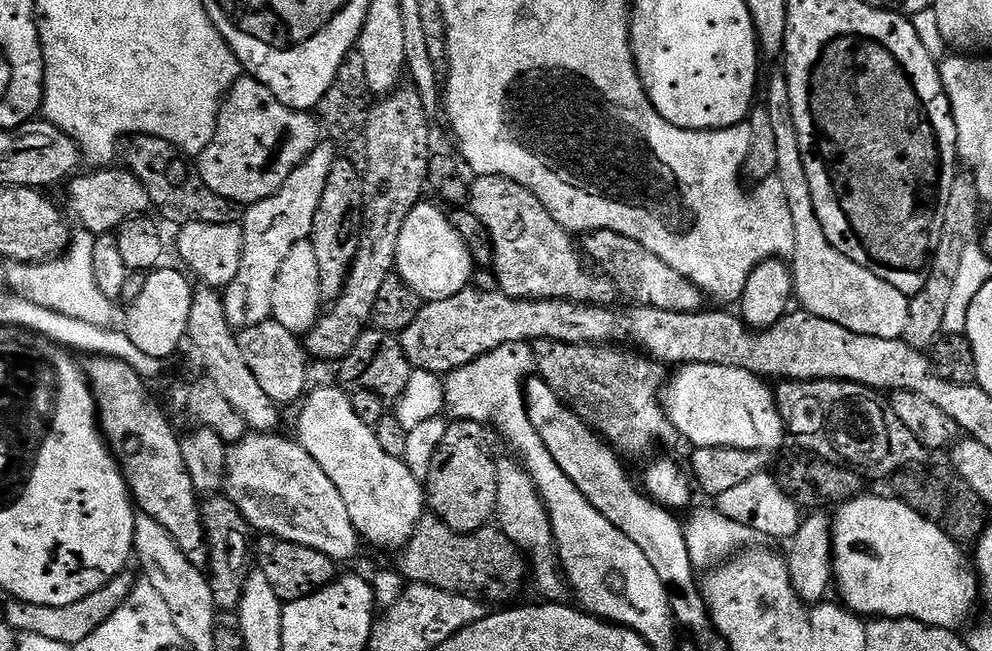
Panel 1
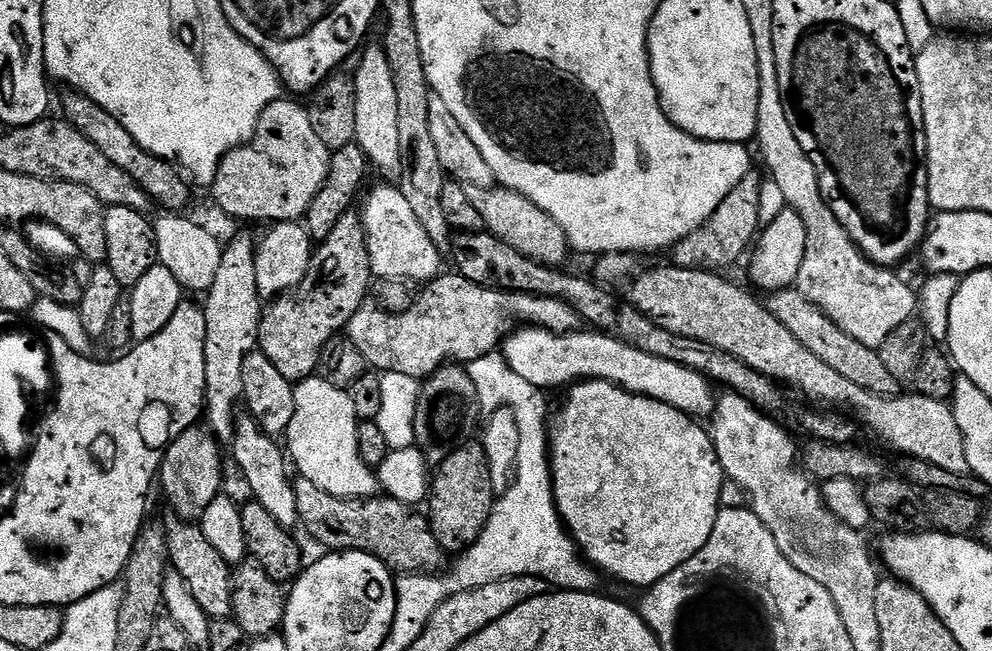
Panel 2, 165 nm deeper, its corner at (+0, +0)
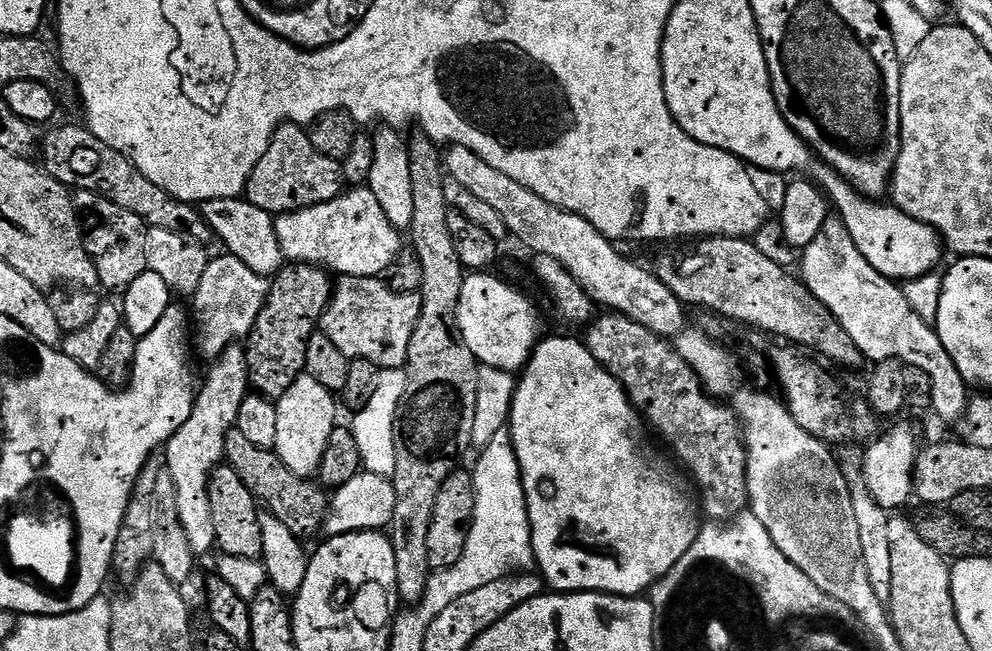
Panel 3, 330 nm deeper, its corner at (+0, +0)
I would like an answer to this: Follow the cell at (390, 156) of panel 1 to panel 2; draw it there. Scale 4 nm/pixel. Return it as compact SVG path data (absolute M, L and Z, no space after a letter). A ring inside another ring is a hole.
M349 210L338 218L326 239L319 241L306 278L302 278L291 294L275 297L269 303L272 305L263 309L258 350L274 362L278 374L287 380L308 379L315 373L320 357L329 345L347 329L350 318L354 318L369 299L373 279L364 221L357 213L355 216L355 211Z

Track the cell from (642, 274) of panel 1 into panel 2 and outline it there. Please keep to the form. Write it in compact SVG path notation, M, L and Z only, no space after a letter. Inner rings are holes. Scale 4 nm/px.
M667 267L641 271L627 289L627 303L642 310L650 322L662 326L662 330L670 330L670 334L734 354L734 358L746 362L746 366L758 370L758 374L769 376L789 389L797 388L802 395L813 400L809 400L813 405L831 406L851 414L882 443L901 452L904 458L942 466L942 470L950 470L950 474L968 472L962 430L958 430L958 422L954 422L951 403L919 394L870 394L862 390L862 386L854 386L854 382L842 378L842 374L826 366L822 358L814 358L814 354L810 354L810 350L806 350L806 346L802 346L802 342L798 342L798 338L794 338L774 314L770 314L767 303L760 301L759 304L746 289L727 280L724 277L727 275L703 268Z

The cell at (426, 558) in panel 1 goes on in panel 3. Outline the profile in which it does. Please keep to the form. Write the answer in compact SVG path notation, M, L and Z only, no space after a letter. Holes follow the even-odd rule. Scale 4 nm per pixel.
M235 430L226 438L224 455L226 462L238 474L238 478L246 482L246 486L255 494L257 501L267 511L272 512L274 518L286 522L286 526L290 526L294 535L307 538L316 531L318 533L321 531L330 503L323 487L317 486L311 479L294 474L282 462L282 458L276 456L273 449L254 446L254 442L248 441L242 433Z

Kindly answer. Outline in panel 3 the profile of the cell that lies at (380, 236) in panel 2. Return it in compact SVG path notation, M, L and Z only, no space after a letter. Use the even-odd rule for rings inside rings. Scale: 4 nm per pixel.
M367 186L348 191L330 202L277 215L276 233L284 255L296 264L319 264L329 273L340 276L383 277L402 250L401 233L382 214L378 198L374 198Z

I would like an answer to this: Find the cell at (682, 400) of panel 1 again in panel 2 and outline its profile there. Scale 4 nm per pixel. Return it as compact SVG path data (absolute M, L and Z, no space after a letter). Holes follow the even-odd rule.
M520 326L504 341L502 355L504 361L510 366L510 370L514 370L514 374L526 378L526 382L530 382L530 386L538 386L545 390L560 387L563 389L565 386L571 386L581 380L605 380L614 386L625 388L627 392L633 392L639 396L649 396L658 402L666 402L693 418L708 418L714 411L713 385L708 377L689 368L678 366L678 362L666 362L662 358L642 354L642 350L638 350L614 336L606 336L595 330L577 330L566 334L556 334L545 328Z

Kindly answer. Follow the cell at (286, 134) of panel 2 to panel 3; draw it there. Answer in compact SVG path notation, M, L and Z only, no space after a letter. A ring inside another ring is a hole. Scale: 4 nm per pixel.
M286 123L276 129L270 146L266 146L266 154L262 154L262 162L254 166L248 179L246 198L258 206L258 210L283 214L330 202L341 195L345 184L341 161L318 154L311 135L301 125Z

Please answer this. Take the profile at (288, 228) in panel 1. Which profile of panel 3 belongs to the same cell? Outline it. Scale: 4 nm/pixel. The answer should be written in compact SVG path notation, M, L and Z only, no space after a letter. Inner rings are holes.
M233 346L227 348L220 357L211 361L208 372L208 381L199 385L194 410L182 426L168 439L166 445L167 467L170 478L174 478L174 490L178 498L178 518L182 522L182 530L186 530L186 538L190 538L192 551L197 554L213 551L216 548L216 535L214 534L214 518L210 518L210 494L208 483L212 471L220 467L225 459L226 438L233 432L238 418L238 410L242 410L242 402L250 394L248 383L248 353L243 347Z

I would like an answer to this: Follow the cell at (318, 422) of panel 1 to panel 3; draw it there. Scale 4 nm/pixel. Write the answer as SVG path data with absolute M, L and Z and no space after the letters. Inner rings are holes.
M306 374L297 376L290 390L286 390L286 394L275 401L278 410L278 438L274 451L294 474L312 478L319 473L326 444L330 442L330 434L338 426L336 404L338 408L337 397L328 392L326 386L314 382L314 378Z

